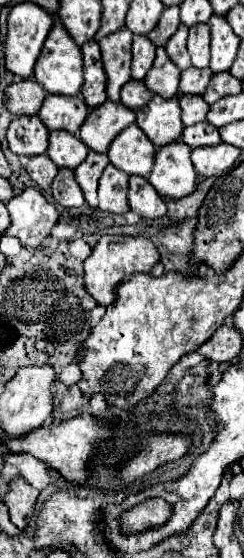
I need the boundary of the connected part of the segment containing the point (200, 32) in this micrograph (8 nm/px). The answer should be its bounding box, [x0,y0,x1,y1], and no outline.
[187,23,209,69]

